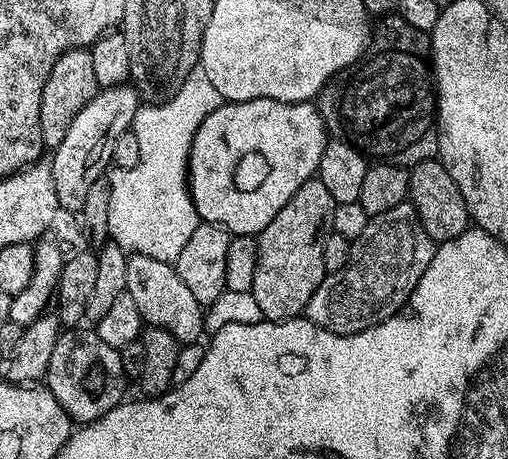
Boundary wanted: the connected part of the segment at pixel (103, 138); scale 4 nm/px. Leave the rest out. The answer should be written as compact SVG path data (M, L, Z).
M131 84L115 85L109 89L100 89L74 115L74 123L70 123L70 131L66 131L66 139L58 143L58 147L51 150L50 168L52 170L52 182L56 198L60 200L60 209L72 209L79 211L82 203L86 203L86 194L95 181L105 176L112 159L112 148L118 139L118 135L129 132L132 120L142 104L142 98Z

